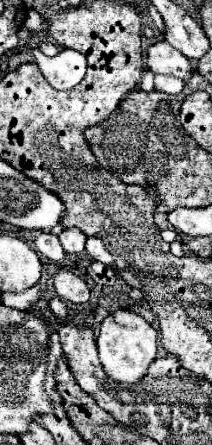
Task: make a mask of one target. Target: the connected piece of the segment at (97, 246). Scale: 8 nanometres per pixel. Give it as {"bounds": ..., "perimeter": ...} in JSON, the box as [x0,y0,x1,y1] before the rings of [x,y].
{"bounds":[88,235,114,265],"perimeter":[[[98,235],[90,237],[90,243],[88,243],[88,255],[94,259],[94,261],[100,261],[100,263],[106,263],[106,265],[114,265],[114,257],[110,255],[110,251],[104,247],[102,239]]]}

